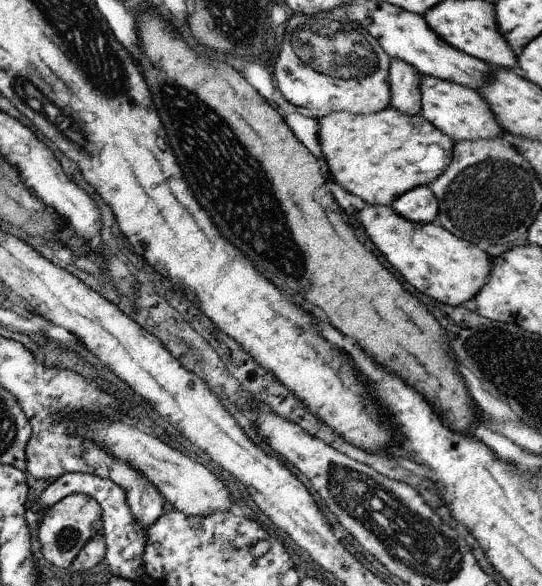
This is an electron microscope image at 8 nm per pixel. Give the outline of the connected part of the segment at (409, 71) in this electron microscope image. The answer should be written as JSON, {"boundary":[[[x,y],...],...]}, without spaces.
{"boundary":[[[391,58],[389,71],[389,88],[391,88],[391,106],[403,114],[415,116],[422,114],[421,88],[419,80],[421,74],[411,64]]]}

